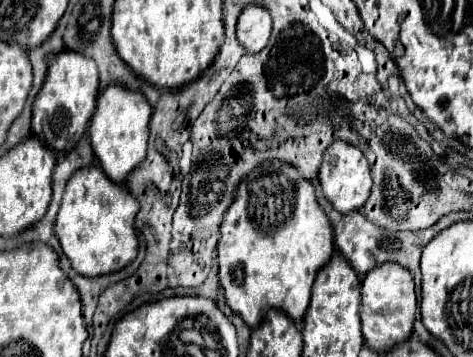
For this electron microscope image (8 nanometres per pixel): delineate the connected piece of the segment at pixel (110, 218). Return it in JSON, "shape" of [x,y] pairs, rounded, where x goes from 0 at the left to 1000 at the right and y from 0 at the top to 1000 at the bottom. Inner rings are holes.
{"shape":[[[192,457],[150,490],[116,619],[116,658],[154,754],[180,776],[205,776],[273,742],[290,714],[285,602],[290,557],[264,518],[243,518],[205,457]]]}

